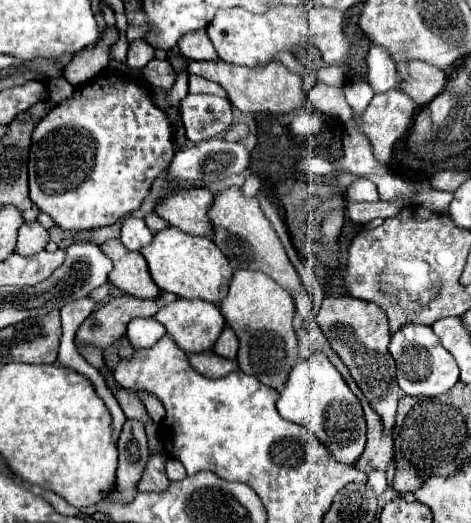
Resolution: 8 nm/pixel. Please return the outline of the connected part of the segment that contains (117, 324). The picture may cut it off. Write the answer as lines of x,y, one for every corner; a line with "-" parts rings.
161,291
155,299
137,299
133,295
121,295
107,301
99,311
91,313
77,331
77,343
91,343
99,349
107,349
115,339
125,335
127,323
135,317
153,317
159,307
177,301
175,293

